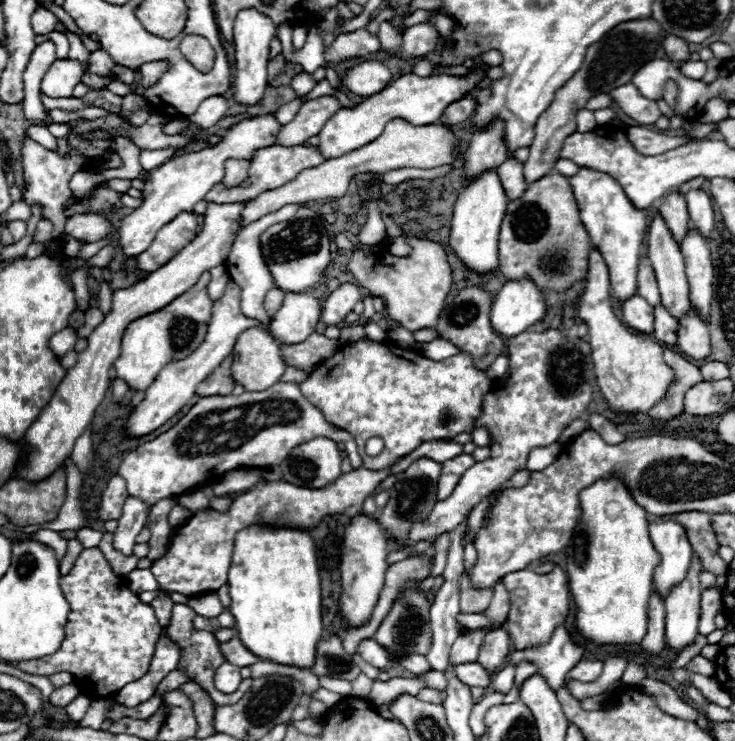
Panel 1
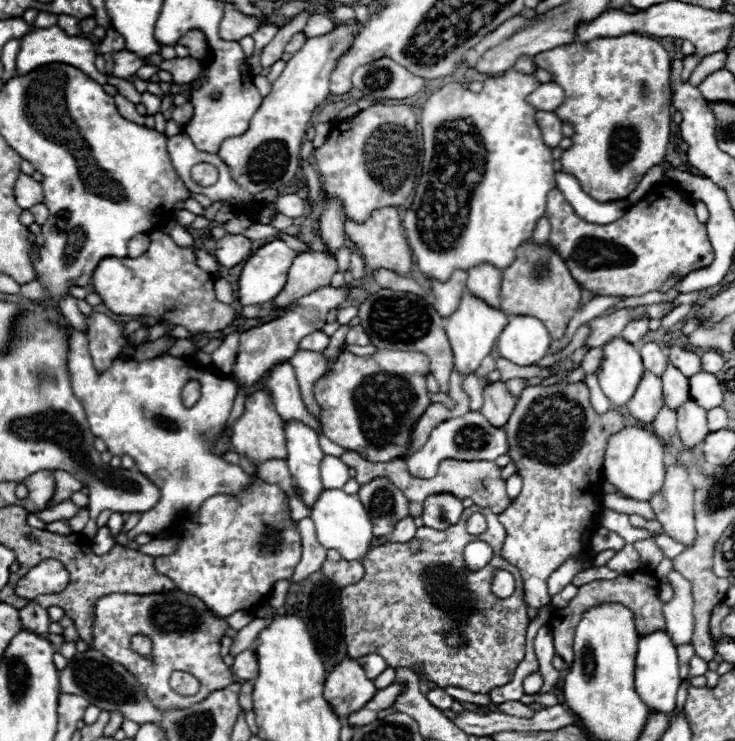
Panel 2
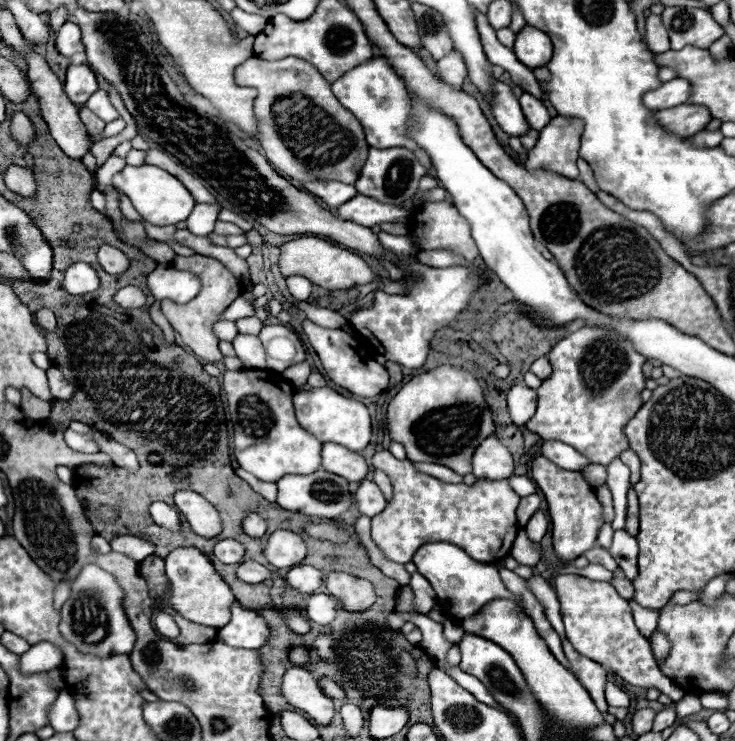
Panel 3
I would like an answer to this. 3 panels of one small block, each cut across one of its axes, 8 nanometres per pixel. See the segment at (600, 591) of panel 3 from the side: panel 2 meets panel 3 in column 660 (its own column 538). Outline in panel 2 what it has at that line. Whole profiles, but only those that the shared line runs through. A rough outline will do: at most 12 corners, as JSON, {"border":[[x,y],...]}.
{"border":[[532,674],[524,682],[526,694],[538,694],[544,680],[542,674]]}

